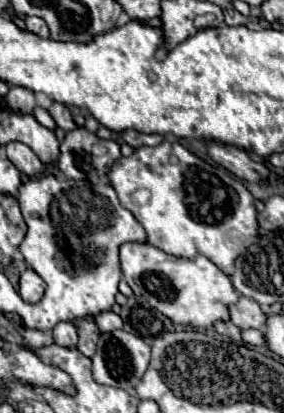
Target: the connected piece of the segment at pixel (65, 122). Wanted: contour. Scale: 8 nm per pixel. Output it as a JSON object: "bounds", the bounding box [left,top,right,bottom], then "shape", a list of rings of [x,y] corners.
{"bounds":[47,102,75,132],"shape":[[[53,102],[47,112],[53,116],[55,124],[57,124],[59,128],[63,128],[65,132],[69,132],[71,128],[75,128],[75,122],[73,122],[73,118],[71,118],[71,112],[69,112],[69,108],[67,108],[65,104]]]}

